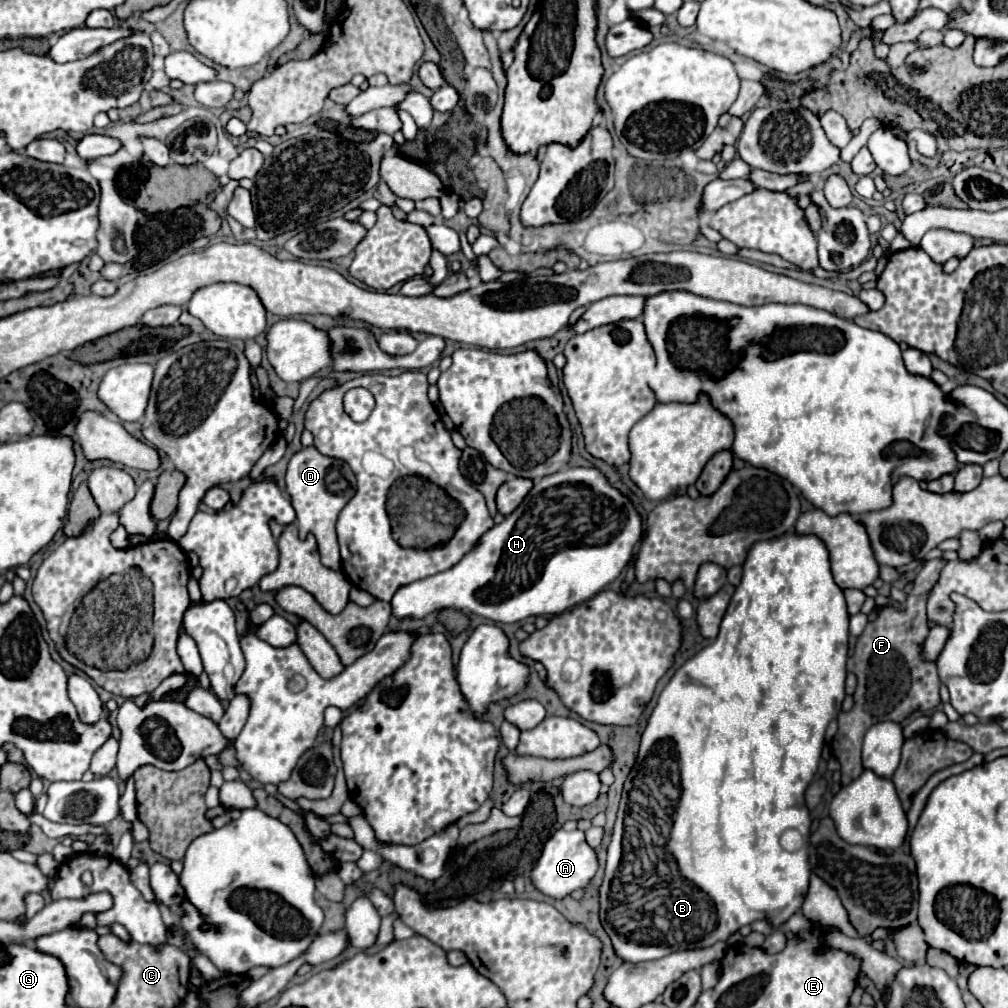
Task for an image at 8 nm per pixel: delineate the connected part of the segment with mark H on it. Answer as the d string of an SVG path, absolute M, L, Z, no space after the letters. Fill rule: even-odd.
M566 467L566 469L560 469L560 471L558 471L558 473L556 473L556 475L546 475L546 477L544 477L544 479L540 479L540 481L538 481L538 483L536 483L536 485L534 485L534 487L532 487L532 489L530 489L530 493L528 493L528 495L526 495L526 497L524 497L524 501L522 501L522 503L520 503L520 505L518 505L518 509L516 509L516 511L514 511L514 513L512 513L512 515L508 515L508 517L506 517L506 519L504 519L504 521L502 521L502 523L500 523L500 525L494 525L494 527L492 527L492 529L490 529L490 531L488 531L488 533L486 533L486 535L484 535L484 537L482 537L482 539L480 539L480 543L478 543L478 547L476 547L476 549L472 549L472 551L470 551L470 553L468 553L468 555L464 555L464 559L462 559L462 561L460 561L460 563L458 563L458 565L456 565L456 567L452 567L452 569L448 569L448 571L442 571L442 573L436 573L436 575L432 575L432 577L428 577L428 579L420 579L420 581L416 581L416 583L410 583L410 585L404 585L404 587L400 587L400 591L396 591L396 595L394 595L394 597L392 597L392 601L390 601L390 605L392 605L392 615L394 615L394 617L396 617L396 619L404 619L404 617L408 617L408 619L422 619L422 617L426 617L426 615L428 615L428 613L432 613L432 611L440 611L440 609L444 609L444 607L454 607L454 609L460 609L460 611L466 611L466 613L476 613L476 615L482 615L482 617L486 617L486 619L492 619L492 621L498 621L498 623L516 623L516 621L522 621L522 619L528 619L528 617L538 617L538 615L546 615L546 617L552 617L552 615L560 615L560 613L564 613L564 611L568 611L568 609L572 609L572 607L574 607L574 605L578 605L578 603L584 603L584 601L588 601L588 599L590 599L590 597L594 597L594 595L596 595L596 593L598 593L598 591L602 591L602 589L604 589L604 587L606 587L606 585L608 585L608 583L612 583L612 581L614 581L614 579L616 579L616 577L618 577L618 575L620 575L620 573L622 573L622 569L624 569L624 567L626 567L626 563L628 563L628 559L630 559L630 557L632 557L632 549L634 549L634 545L636 545L636 541L638 541L638 539L640 539L640 535L642 535L642 521L640 521L640 515L638 515L638 513L636 513L636 509L634 509L634 507L632 507L632 503L630 503L630 499L628 499L628 497L624 497L624 495L622 495L622 493L620 493L620 491L618 491L618 489L614 489L614 487L610 487L610 485L608 485L608 481L606 481L606 477L604 477L604 475L602 475L602 473L600 473L600 471L598 471L598 469L594 469L594 467ZM576 527L608 527L608 541L604 541L604 543L598 543L598 539L600 539L600 541L602 541L602 539L604 539L604 537L606 537L606 535L604 535L604 533L602 533L602 535L600 535L600 533L598 533L598 537L596 537L596 533L592 533L592 545L582 545L582 543L580 543L580 541L576 541Z

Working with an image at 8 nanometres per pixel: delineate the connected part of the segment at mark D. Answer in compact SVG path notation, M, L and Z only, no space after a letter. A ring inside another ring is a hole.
M306 447L298 451L290 463L286 473L286 491L292 497L292 505L298 511L298 531L304 539L308 533L316 535L318 549L322 555L322 563L330 569L340 569L340 551L336 541L336 519L344 505L356 493L356 477L352 469L338 459L322 455L316 447Z

